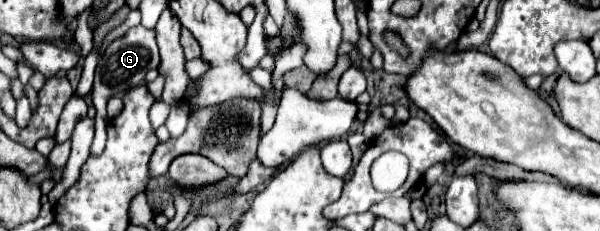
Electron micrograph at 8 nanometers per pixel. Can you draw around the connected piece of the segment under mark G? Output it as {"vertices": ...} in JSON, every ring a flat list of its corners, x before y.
{"vertices":[[142,25,132,27,126,31,124,37,112,41,104,53,104,57,100,57,98,67,96,67,96,77,94,77,94,89,92,89,92,103,96,107,96,137,94,143,90,147,90,155,100,155,104,151,104,141,106,141,106,125,108,125,108,115,106,115,106,103,110,97,126,93,128,89,144,83,144,77,150,69,156,69,160,63,160,55,158,55,158,45,156,45,156,33,152,29,146,29]]}

